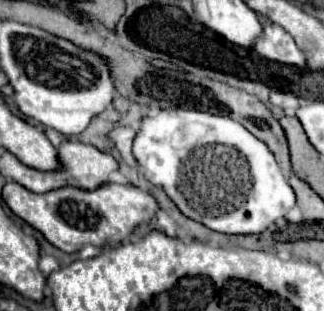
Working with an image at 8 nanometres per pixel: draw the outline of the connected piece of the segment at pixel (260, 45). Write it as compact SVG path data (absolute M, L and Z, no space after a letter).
M265 24L265 34L263 38L259 38L255 42L255 50L273 62L281 62L287 66L299 66L299 68L307 68L307 56L303 54L303 50L299 50L299 46L295 46L295 40L291 38L291 34L287 34L281 26L277 24Z

